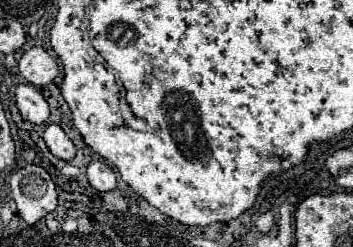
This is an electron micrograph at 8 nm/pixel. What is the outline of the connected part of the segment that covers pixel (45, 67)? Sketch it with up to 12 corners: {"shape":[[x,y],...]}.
{"shape":[[35,46],[21,56],[19,72],[33,86],[59,74],[47,50]]}

